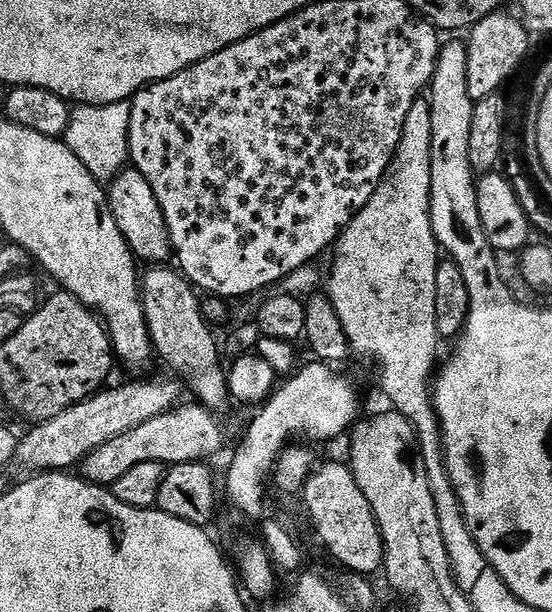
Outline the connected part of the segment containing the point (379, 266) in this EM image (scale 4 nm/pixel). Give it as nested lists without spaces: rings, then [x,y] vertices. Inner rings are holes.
[[[418,98],[411,106],[407,122],[403,122],[403,134],[393,161],[387,166],[367,206],[357,211],[345,231],[338,236],[336,252],[333,272],[337,275],[337,288],[328,289],[328,298],[332,304],[339,305],[339,311],[347,321],[345,333],[352,355],[362,356],[377,367],[381,392],[393,403],[390,404],[392,411],[398,412],[417,431],[417,443],[427,470],[431,498],[435,498],[435,514],[439,514],[439,530],[443,534],[443,546],[447,546],[453,578],[459,590],[468,594],[478,584],[487,565],[483,550],[479,550],[471,534],[469,522],[465,519],[453,483],[449,481],[445,469],[441,427],[433,410],[431,395],[431,379],[438,363],[437,344],[439,345],[435,326],[435,274],[439,263],[439,245],[431,226],[431,106],[428,99]]]

